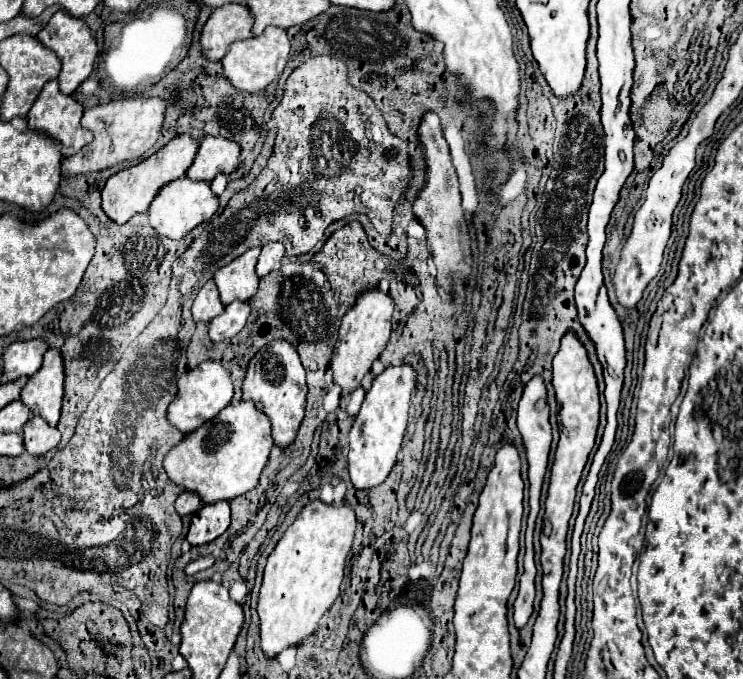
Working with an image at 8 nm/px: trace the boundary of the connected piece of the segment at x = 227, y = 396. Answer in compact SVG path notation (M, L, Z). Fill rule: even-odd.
M202 362L196 368L188 370L178 378L178 394L168 406L168 420L176 426L182 434L188 434L214 418L224 406L230 404L234 396L234 386L230 380L230 372L216 362Z

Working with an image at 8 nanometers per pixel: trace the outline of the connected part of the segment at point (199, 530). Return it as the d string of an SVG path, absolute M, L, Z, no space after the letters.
M228 502L204 504L190 520L186 540L190 546L202 546L216 540L230 526L230 506Z

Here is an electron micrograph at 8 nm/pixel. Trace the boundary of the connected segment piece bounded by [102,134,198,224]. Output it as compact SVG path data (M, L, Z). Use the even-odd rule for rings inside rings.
M178 134L166 146L162 146L158 152L148 156L146 160L112 174L106 180L104 190L102 190L102 210L106 212L106 216L110 220L114 220L116 224L126 224L134 214L146 212L150 202L154 200L154 196L158 194L158 190L162 186L166 186L168 182L186 174L188 166L192 166L192 162L194 162L196 150L198 150L198 142L192 136Z

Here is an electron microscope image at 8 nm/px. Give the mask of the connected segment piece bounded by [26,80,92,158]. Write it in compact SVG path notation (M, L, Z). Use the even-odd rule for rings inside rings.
M50 80L50 82L42 88L40 96L36 98L36 102L34 102L34 106L30 108L30 112L28 112L26 118L28 118L28 124L30 124L32 128L38 128L38 130L46 132L46 134L52 136L52 138L60 138L60 142L62 142L62 156L68 158L68 156L76 154L82 146L86 146L88 142L92 142L92 132L84 130L82 124L80 124L82 114L84 114L82 104L76 102L72 96L64 96L64 94L58 90L58 80Z

